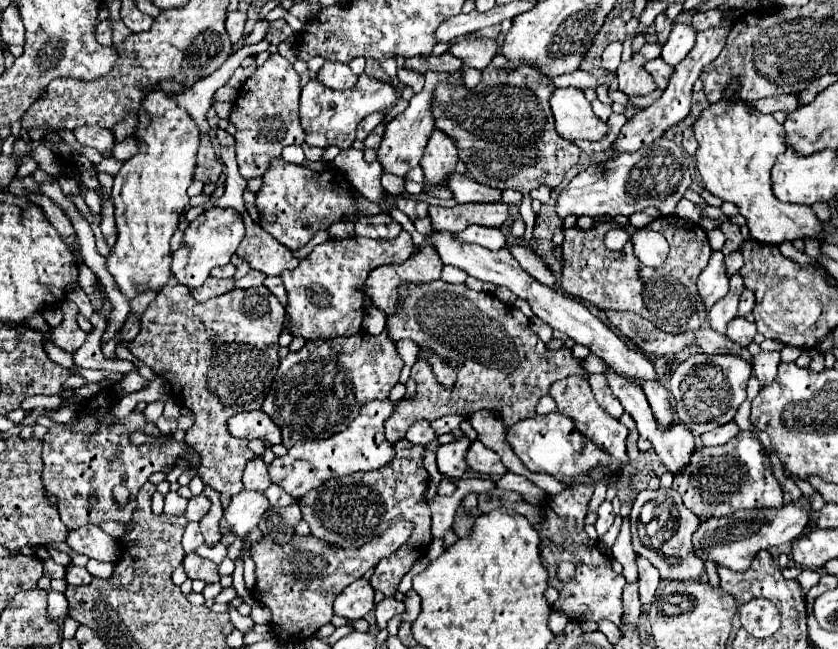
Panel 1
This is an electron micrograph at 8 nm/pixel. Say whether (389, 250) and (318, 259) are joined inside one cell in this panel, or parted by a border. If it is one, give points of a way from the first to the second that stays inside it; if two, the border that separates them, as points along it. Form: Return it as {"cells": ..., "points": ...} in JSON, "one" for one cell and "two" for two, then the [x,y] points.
{"cells":"one","points":[[379,259],[343,262],[324,261]]}

